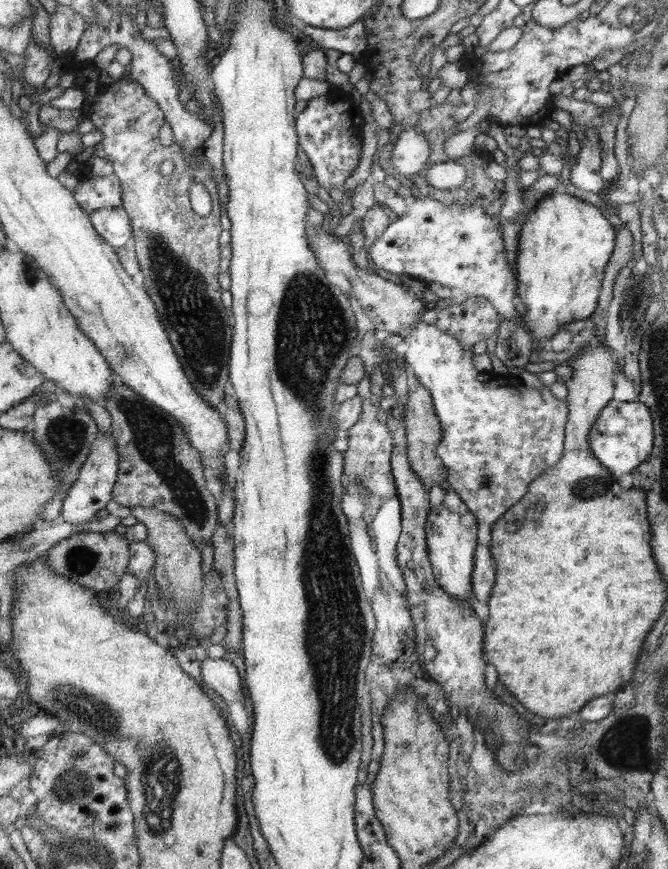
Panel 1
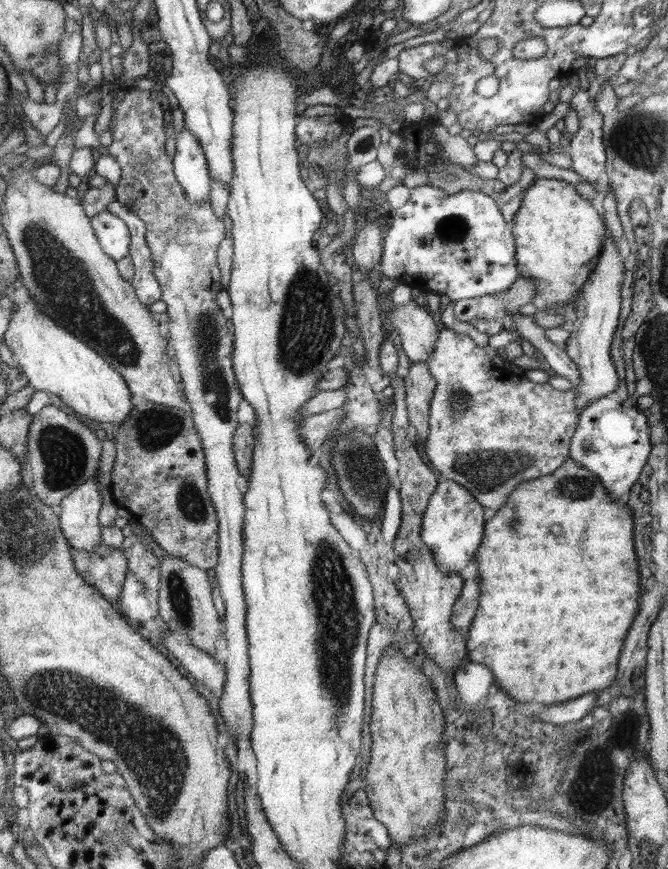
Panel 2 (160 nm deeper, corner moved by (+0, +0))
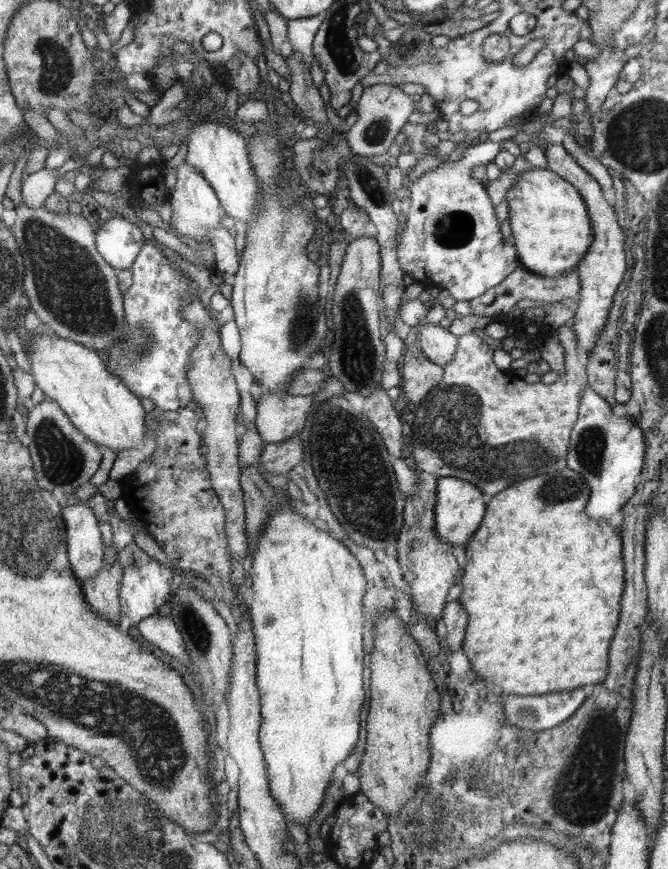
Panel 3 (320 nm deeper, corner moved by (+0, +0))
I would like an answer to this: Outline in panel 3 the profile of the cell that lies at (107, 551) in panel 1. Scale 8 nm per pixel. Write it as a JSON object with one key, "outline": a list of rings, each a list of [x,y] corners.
{"outline":[[[116,561],[113,565],[104,564],[98,575],[82,582],[87,603],[100,616],[111,620],[112,624],[119,623],[122,616],[119,601],[122,577],[123,566]]]}

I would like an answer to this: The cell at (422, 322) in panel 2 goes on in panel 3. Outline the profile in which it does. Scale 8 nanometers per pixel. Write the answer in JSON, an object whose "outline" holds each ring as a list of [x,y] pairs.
{"outline":[[[426,319],[421,320],[417,326],[416,343],[420,345],[426,358],[441,367],[452,362],[457,351],[458,337],[439,324],[427,323]]]}

